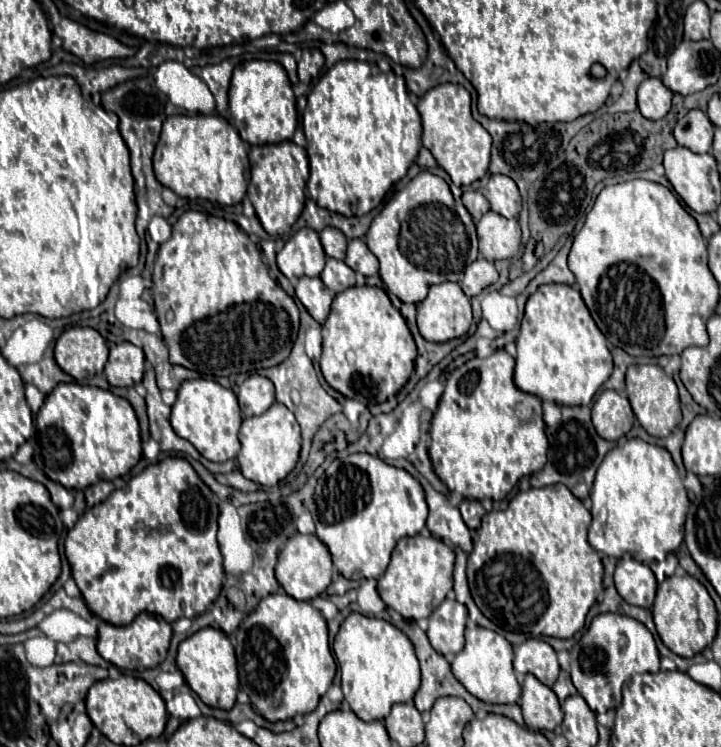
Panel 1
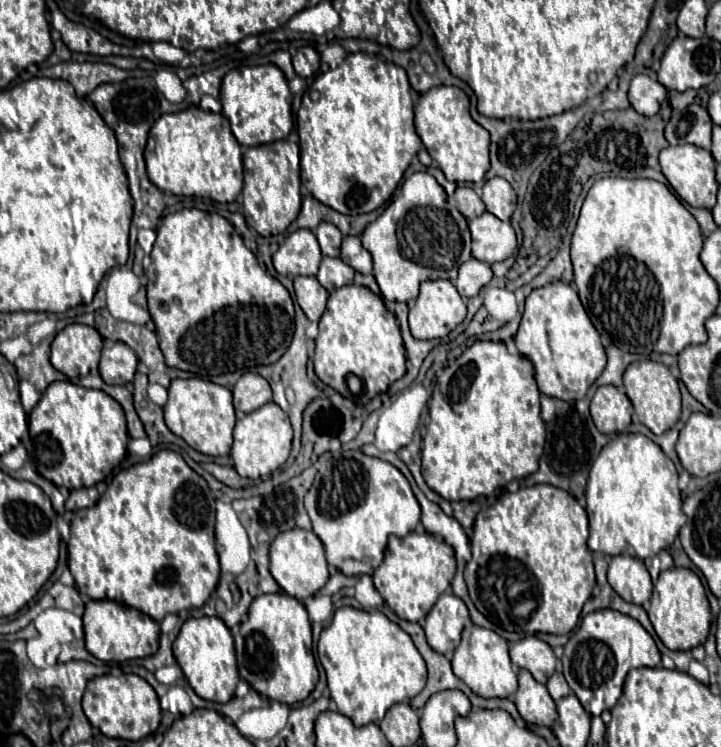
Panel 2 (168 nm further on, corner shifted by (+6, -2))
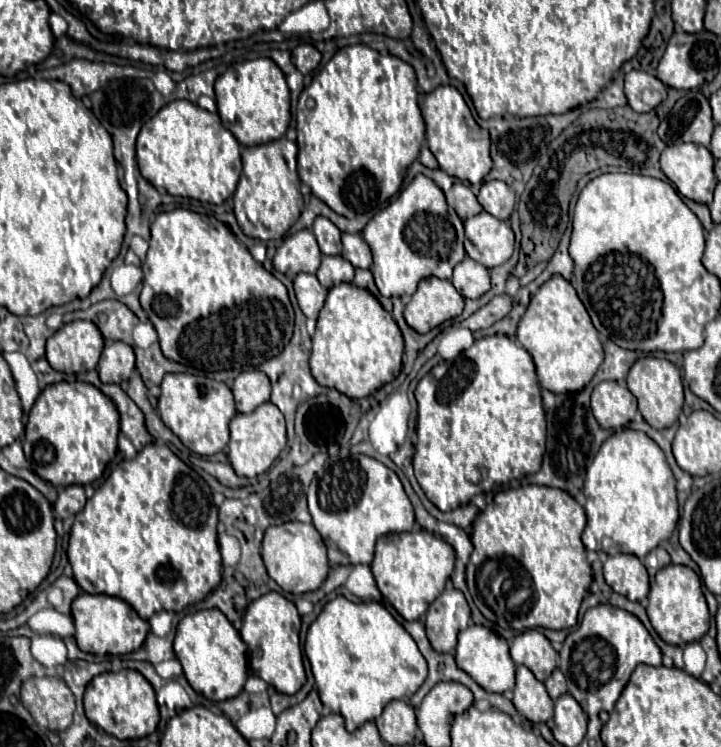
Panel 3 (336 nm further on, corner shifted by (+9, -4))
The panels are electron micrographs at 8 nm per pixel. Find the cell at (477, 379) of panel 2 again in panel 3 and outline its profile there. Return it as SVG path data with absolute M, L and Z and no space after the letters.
M506 335L476 339L474 345L462 351L456 359L440 361L420 379L414 397L418 401L414 475L426 497L440 511L452 511L482 491L492 491L496 485L506 485L512 479L540 469L546 443L540 383L530 353Z

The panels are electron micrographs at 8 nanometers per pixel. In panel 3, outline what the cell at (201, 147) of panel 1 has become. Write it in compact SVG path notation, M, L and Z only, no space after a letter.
M186 99L164 105L142 125L136 141L136 157L142 177L156 189L216 205L234 193L242 173L240 145L234 135L222 125L216 113Z

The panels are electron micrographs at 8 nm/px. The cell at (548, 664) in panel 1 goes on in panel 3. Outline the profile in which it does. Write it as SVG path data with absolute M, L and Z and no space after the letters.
M536 629L522 631L510 643L510 655L516 665L526 665L538 681L544 681L556 667L558 653L552 643Z

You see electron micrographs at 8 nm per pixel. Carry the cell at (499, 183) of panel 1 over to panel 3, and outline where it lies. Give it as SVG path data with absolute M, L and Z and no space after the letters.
M486 181L480 187L478 203L500 221L508 221L514 211L514 189L504 181Z

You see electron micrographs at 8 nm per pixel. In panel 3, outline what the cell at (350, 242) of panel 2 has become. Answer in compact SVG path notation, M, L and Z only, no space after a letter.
M342 233L342 245L342 257L348 259L354 267L368 269L372 265L372 251L360 233Z

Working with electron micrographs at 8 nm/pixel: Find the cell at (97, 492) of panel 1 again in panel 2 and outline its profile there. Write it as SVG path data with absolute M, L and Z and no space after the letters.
M83 487L83 489L75 489L71 491L69 495L69 501L67 501L67 507L69 509L81 509L81 507L93 507L99 499L99 493L95 487Z

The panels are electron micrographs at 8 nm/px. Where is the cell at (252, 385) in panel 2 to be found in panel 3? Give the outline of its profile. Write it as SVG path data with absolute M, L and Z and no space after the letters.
M244 371L236 377L232 387L236 409L252 413L258 405L270 401L270 379L262 371Z

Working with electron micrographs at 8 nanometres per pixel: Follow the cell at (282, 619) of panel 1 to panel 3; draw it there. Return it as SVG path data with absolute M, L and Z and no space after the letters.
M274 591L258 597L248 605L244 613L244 625L240 629L240 635L248 645L250 669L254 675L262 677L268 685L286 695L296 693L304 685L306 673L300 649L300 615L292 601Z

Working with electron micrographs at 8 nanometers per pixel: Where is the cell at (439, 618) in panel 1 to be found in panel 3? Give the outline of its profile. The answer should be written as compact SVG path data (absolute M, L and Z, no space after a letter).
M446 589L426 613L426 635L438 653L452 653L456 649L460 631L456 607L460 601L466 601L462 591Z

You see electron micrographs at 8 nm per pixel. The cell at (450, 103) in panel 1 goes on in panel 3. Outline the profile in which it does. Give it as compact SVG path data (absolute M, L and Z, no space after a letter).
M452 85L438 87L438 89L430 91L430 93L424 97L420 109L422 109L424 121L426 121L428 147L430 147L430 151L434 153L434 157L438 159L440 169L444 169L444 171L446 171L448 175L452 175L452 177L466 179L466 181L470 181L472 185L482 183L482 179L484 179L484 177L490 173L490 169L492 169L492 159L490 159L490 135L486 133L486 129L482 129L482 127L474 121L474 117L472 117L472 113L470 113L470 109L468 109L464 97L460 95L460 91L458 91L456 87L452 87Z

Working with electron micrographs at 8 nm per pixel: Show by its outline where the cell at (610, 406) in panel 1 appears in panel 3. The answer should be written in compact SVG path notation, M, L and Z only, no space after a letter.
M602 381L594 387L592 413L604 429L628 427L636 411L636 397L626 385L620 385L616 381Z

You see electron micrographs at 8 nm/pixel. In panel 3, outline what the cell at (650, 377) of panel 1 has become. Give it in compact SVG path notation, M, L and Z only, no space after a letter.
M658 357L638 359L630 367L626 383L632 395L638 399L638 409L648 421L648 425L652 425L654 429L666 429L678 421L678 415L684 405L684 385L682 385L680 369L674 363L670 363L668 359L658 359Z

